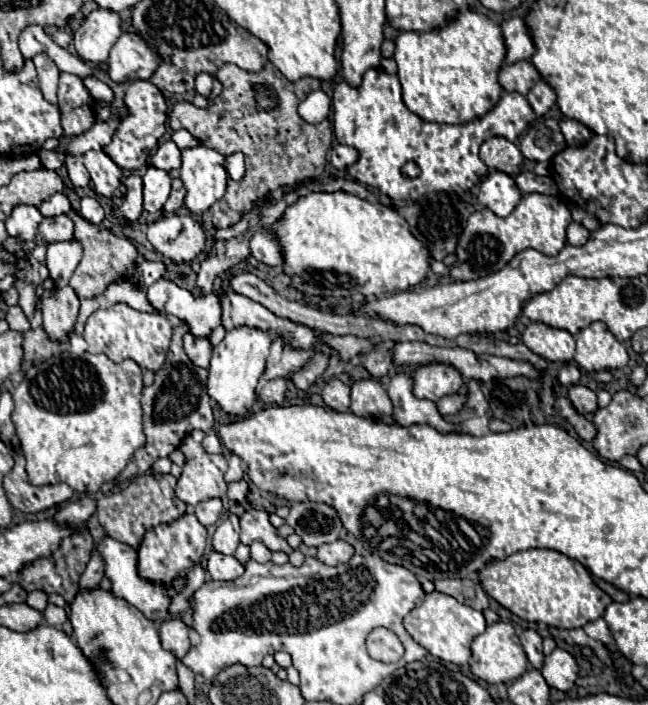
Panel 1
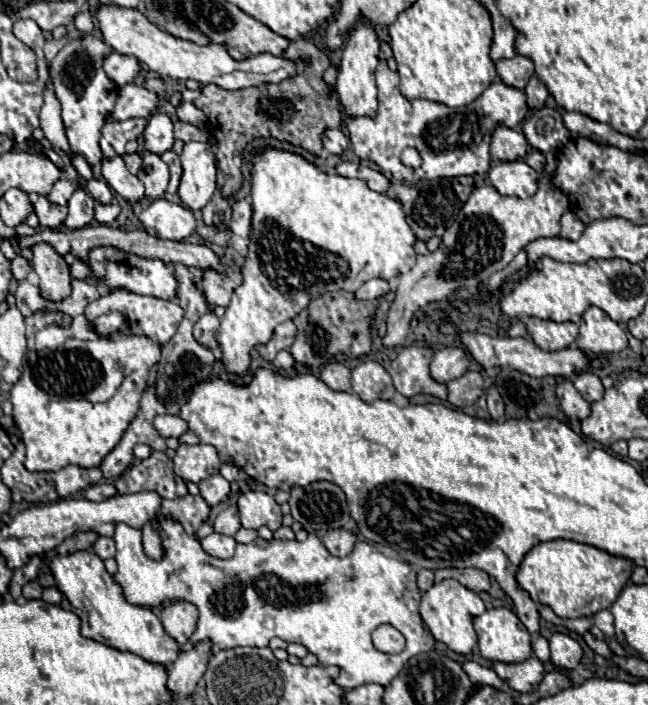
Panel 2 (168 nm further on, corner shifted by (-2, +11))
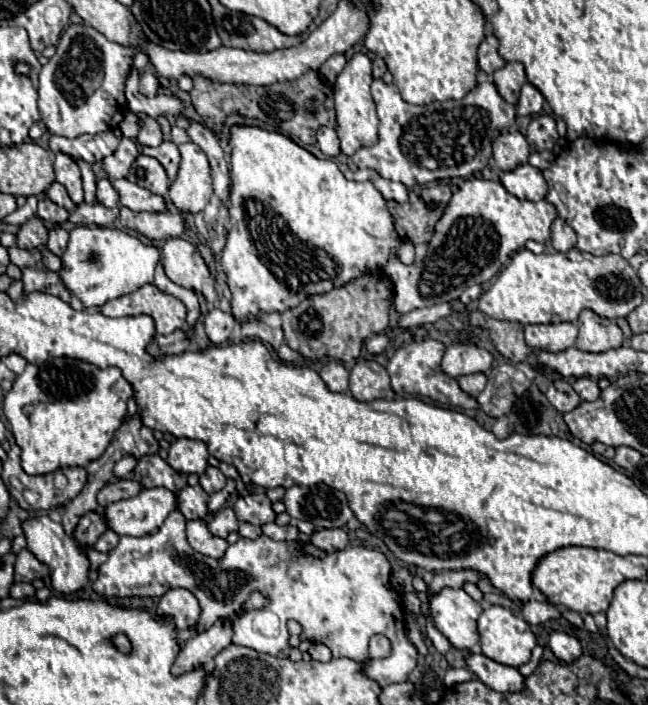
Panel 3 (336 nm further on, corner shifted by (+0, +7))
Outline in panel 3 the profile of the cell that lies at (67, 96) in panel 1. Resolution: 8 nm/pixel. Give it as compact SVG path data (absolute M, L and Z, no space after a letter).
M70 23L56 45L54 57L48 59L48 63L42 67L40 77L38 77L40 81L38 83L38 109L40 109L42 123L46 125L46 129L52 135L64 135L72 139L82 133L94 135L94 133L110 131L112 127L118 127L120 121L124 119L124 113L128 111L124 85L132 69L132 55L134 55L132 47L108 41L94 27L84 25L84 23Z

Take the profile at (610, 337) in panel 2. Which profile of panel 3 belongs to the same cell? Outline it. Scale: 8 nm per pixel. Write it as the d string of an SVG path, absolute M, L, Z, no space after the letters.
M584 309L578 317L580 333L576 339L576 347L580 351L604 353L608 349L618 349L624 343L622 329L612 319L604 319L596 315L592 309Z

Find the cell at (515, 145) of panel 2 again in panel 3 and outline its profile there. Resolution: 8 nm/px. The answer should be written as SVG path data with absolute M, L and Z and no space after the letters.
M506 131L494 141L494 161L502 171L514 171L518 165L528 163L530 145L520 131Z

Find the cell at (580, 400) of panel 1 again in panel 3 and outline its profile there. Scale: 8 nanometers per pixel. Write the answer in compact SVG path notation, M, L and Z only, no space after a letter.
M580 377L572 383L574 391L580 395L582 401L596 401L598 395L600 395L600 389L598 389L598 383L590 377Z

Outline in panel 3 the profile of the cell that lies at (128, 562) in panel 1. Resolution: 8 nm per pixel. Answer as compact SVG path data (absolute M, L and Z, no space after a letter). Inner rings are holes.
M172 511L164 525L154 535L144 537L120 537L120 543L108 553L106 563L98 567L98 579L92 583L92 589L102 597L160 597L170 587L184 587L190 593L196 595L200 601L202 613L198 619L198 631L206 631L218 617L234 615L234 637L232 643L246 645L254 651L268 653L274 657L287 658L291 647L289 646L290 634L286 629L288 619L296 619L304 631L302 639L324 643L332 649L334 657L348 657L354 661L366 663L366 675L374 681L378 681L382 687L390 683L402 683L408 679L412 669L416 667L418 651L406 637L406 625L404 625L404 613L402 613L402 601L396 589L390 585L390 563L388 559L374 549L366 547L346 547L342 551L330 553L324 559L314 559L302 551L302 545L296 541L272 541L266 535L260 535L258 539L238 539L234 545L230 545L220 559L212 559L206 555L200 555L194 551L186 541L186 519L180 511ZM252 591L262 591L266 597L272 599L272 605L264 607L262 613L274 613L278 617L278 631L270 633L270 623L266 619L258 619L260 611L248 611L244 615L238 615L242 603ZM374 635L388 637L392 651L384 659L368 659L368 641Z

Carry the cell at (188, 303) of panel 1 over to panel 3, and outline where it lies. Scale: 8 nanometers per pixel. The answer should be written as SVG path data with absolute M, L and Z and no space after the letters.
M74 227L70 241L62 253L62 269L58 275L66 289L82 301L86 307L102 307L106 301L136 291L138 287L152 283L154 267L160 261L160 251L154 245L146 245L134 235L116 227Z

